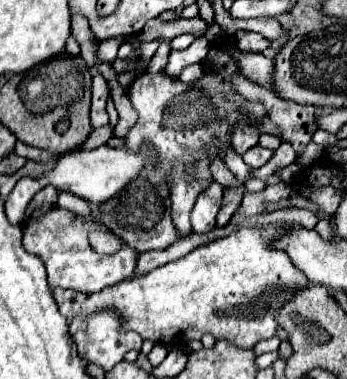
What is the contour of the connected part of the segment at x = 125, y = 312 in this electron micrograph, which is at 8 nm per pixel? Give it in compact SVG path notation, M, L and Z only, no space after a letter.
M278 222L278 224L268 224L262 228L258 226L240 228L226 238L194 248L190 254L162 268L156 268L148 272L146 276L124 280L96 294L82 294L76 290L56 288L52 290L54 300L60 308L60 314L64 314L68 320L72 320L80 312L90 314L100 308L114 308L124 318L124 330L138 332L142 338L150 338L152 342L164 344L164 346L180 346L180 342L188 344L192 340L200 340L204 334L212 334L216 340L226 340L240 348L252 348L256 342L276 336L276 330L280 326L276 322L276 312L280 310L280 306L290 302L296 296L296 292L306 290L312 284L292 264L292 260L288 258L284 250L274 248L274 242L280 240L284 234L288 234L290 226L292 222Z

